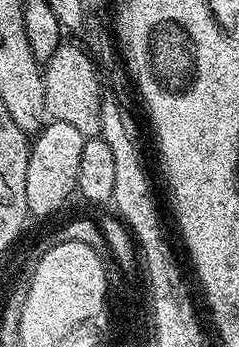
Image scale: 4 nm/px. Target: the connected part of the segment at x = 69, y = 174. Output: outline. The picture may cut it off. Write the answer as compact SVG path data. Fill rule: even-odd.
M52 120L44 124L30 142L29 171L25 175L25 199L27 211L32 218L47 217L55 213L76 192L78 167L85 138L81 131L68 123Z

